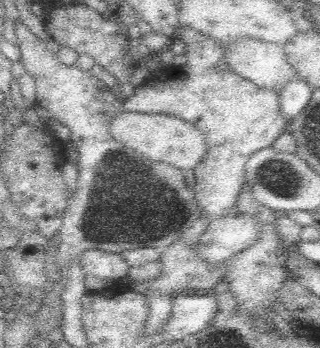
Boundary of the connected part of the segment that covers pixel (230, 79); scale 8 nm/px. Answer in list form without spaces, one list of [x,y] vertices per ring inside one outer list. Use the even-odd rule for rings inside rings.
[[[181,27],[177,34],[186,45],[186,61],[184,65],[174,66],[174,69],[166,69],[169,79],[160,84],[154,84],[154,77],[148,79],[146,85],[140,84],[124,96],[122,110],[124,111],[140,111],[140,113],[166,113],[166,115],[176,115],[188,123],[194,123],[200,133],[206,135],[206,155],[202,157],[202,161],[198,163],[198,167],[194,169],[196,175],[196,203],[198,207],[208,213],[212,219],[226,215],[228,207],[232,207],[241,195],[242,185],[245,185],[245,165],[250,155],[262,147],[270,147],[273,145],[274,139],[281,133],[285,132],[288,125],[286,114],[280,110],[278,103],[278,91],[282,85],[278,85],[274,91],[270,89],[260,89],[256,87],[252,81],[242,79],[238,73],[230,71],[230,65],[224,61],[224,53],[226,49],[220,47],[218,41],[210,39],[210,37],[202,35],[198,30],[192,28]]]

